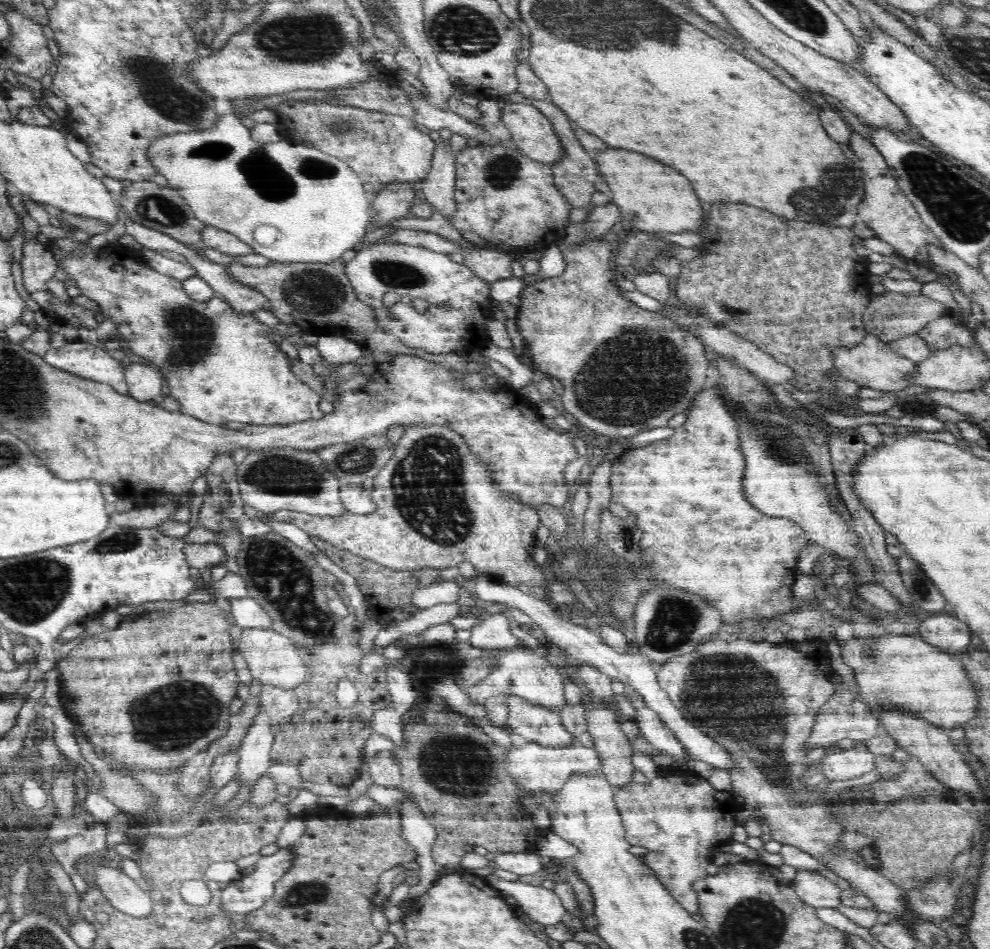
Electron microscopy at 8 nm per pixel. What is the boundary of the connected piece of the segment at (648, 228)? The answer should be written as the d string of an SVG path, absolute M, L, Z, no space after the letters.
M628 150L597 152L593 158L612 192L613 202L619 206L622 219L628 220L631 226L647 233L698 232L704 214L702 206L690 182L674 168Z

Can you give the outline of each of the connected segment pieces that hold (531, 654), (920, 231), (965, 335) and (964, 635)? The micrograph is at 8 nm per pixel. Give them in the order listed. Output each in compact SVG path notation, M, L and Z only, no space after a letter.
M518 646L509 649L496 649L495 667L484 679L470 687L468 696L476 704L484 705L488 698L498 694L508 694L525 698L535 705L549 709L559 709L565 705L564 699L564 671L550 665L544 657L548 649L539 646L532 649L528 646Z
M851 129L848 146L854 153L853 161L862 171L865 198L858 206L858 221L866 223L878 237L894 247L895 253L903 260L932 269L928 246L943 246L938 237L922 222L914 205L902 194L897 180L888 173L887 164L880 151L860 133Z
M947 315L930 322L916 336L926 341L930 352L947 350L954 344L972 342L970 334L963 329L958 320Z
M950 611L923 618L916 634L924 642L953 656L968 651L971 646L972 631Z

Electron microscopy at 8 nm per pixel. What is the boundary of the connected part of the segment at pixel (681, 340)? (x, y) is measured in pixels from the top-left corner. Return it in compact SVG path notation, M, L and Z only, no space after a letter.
M590 241L586 244L576 244L564 246L562 256L566 261L565 270L559 276L548 278L541 281L536 281L528 285L519 294L521 297L520 304L517 306L517 319L516 326L524 337L524 349L530 352L533 365L538 367L539 372L547 375L554 376L560 380L564 386L564 394L560 400L564 404L565 414L582 426L590 428L590 430L602 433L610 438L622 440L633 437L638 432L650 430L650 428L660 428L660 426L667 426L668 420L674 418L680 412L688 412L690 407L694 405L695 399L699 396L703 384L706 382L706 370L709 367L709 359L707 349L703 346L698 338L690 335L687 331L682 331L677 323L672 319L668 319L666 315L661 312L651 312L638 307L632 301L624 300L612 286L610 280L615 278L613 271L613 256L612 256L612 243L608 241Z

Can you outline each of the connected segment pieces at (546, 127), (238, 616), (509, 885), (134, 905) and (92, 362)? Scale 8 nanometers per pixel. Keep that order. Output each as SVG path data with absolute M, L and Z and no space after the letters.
M502 103L501 110L501 121L510 131L511 145L532 159L554 166L563 153L562 146L542 111L524 103Z
M251 597L232 599L230 610L236 626L240 626L242 629L270 629L273 625L272 618L265 608Z
M494 873L484 879L504 897L511 897L518 902L517 910L534 926L561 924L566 918L568 911L554 890L524 881L502 880Z
M95 865L96 884L110 905L134 918L148 916L153 911L151 895L132 878L115 866Z
M74 340L61 348L50 348L43 358L52 367L108 384L119 394L129 395L125 367L101 347Z

